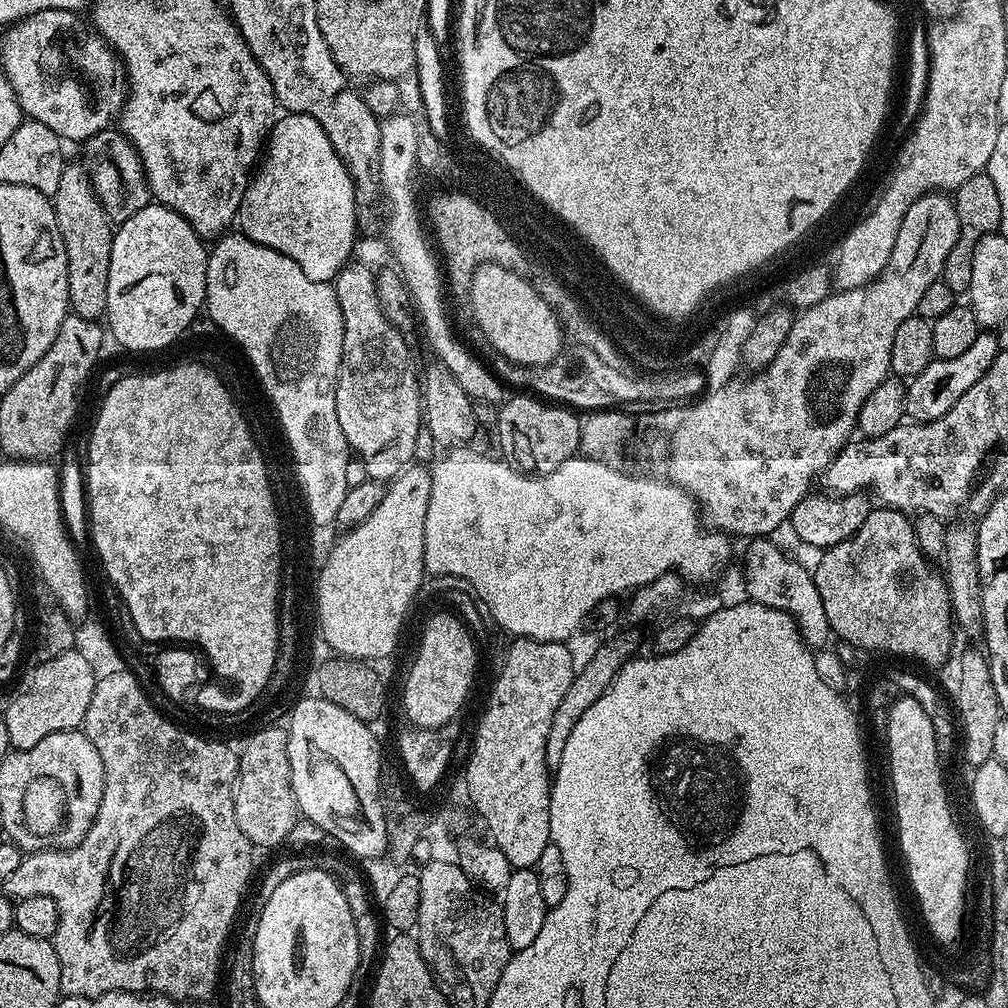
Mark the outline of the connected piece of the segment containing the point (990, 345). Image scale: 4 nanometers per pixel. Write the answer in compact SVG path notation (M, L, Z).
M981 330L978 338L974 338L974 343L963 354L958 354L958 358L933 358L926 370L911 377L904 390L905 417L917 424L942 418L942 414L946 414L946 410L950 410L950 406L954 406L954 402L958 402L958 398L962 398L962 394L966 394L966 390L970 390L970 386L974 386L974 382L978 382L986 370L990 370L994 358L1002 350L1002 344L992 336L995 335L991 331Z

